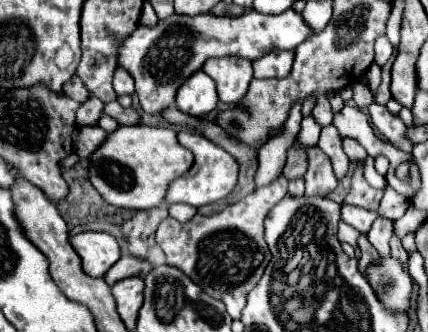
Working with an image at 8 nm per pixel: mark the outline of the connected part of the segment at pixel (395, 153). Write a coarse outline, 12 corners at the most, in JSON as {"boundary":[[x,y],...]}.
{"boundary":[[344,105],[334,115],[342,137],[356,137],[370,157],[390,161],[386,177],[402,161],[412,161],[390,141],[376,137],[368,116]]}

